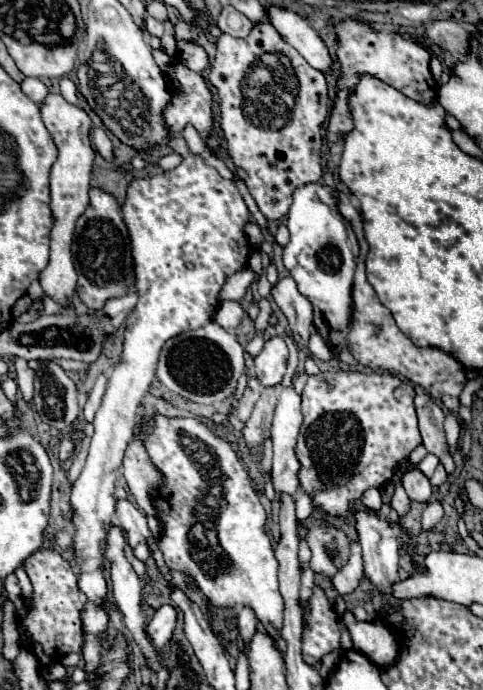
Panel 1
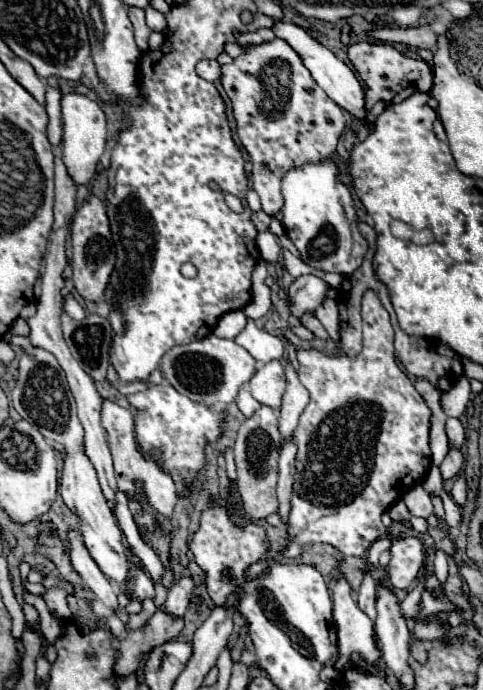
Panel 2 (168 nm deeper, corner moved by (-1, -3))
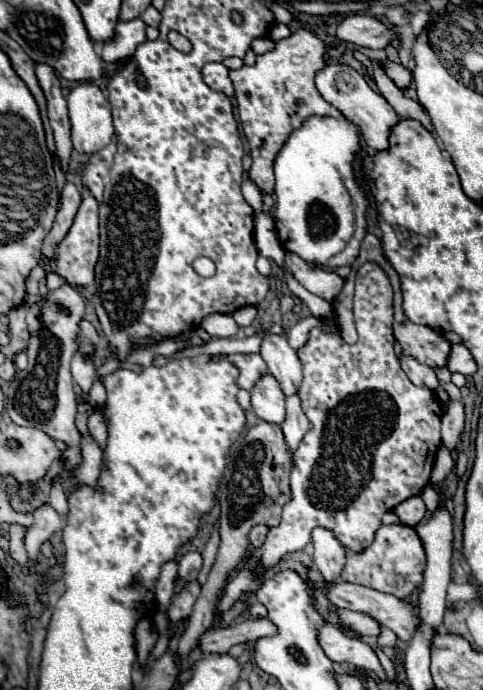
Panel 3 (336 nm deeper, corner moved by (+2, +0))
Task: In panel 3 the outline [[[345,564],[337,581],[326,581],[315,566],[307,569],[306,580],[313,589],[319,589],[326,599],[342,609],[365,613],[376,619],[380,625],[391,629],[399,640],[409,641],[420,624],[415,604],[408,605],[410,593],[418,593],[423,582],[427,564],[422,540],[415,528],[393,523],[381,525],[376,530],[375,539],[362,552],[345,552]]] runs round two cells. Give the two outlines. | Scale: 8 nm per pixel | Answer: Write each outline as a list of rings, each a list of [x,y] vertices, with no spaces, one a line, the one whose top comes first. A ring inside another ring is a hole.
[[[393,523],[381,525],[376,530],[375,539],[362,552],[345,552],[345,564],[340,575],[341,581],[364,585],[375,591],[394,595],[397,599],[408,600],[410,593],[418,593],[423,582],[427,564],[426,553],[422,540],[415,528],[408,525]]]
[[[315,566],[308,568],[307,572],[308,575],[305,578],[309,586],[322,591],[326,595],[326,599],[335,607],[356,611],[357,613],[365,613],[365,615],[373,617],[380,625],[391,629],[398,636],[399,640],[407,642],[416,633],[416,629],[420,624],[420,617],[418,617],[417,606],[415,604],[412,604],[412,607],[408,605],[410,601],[400,600],[394,597],[394,595],[375,591],[374,589],[370,589],[370,587],[364,587],[364,585],[341,581],[340,579],[332,582],[326,581],[320,571],[315,569]]]

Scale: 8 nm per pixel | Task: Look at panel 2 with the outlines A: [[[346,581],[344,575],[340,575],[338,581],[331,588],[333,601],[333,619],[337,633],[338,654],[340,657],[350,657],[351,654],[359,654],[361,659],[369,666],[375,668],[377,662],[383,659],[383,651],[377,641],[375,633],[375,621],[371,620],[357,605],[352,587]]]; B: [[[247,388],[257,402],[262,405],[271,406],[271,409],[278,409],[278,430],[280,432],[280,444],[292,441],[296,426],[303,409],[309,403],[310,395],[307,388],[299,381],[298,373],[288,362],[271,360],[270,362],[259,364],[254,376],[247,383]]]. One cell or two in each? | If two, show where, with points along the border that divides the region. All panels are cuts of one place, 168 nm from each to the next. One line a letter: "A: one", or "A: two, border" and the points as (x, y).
A: one
B: two, border (285, 362), (283, 365), (285, 389), (279, 409)

